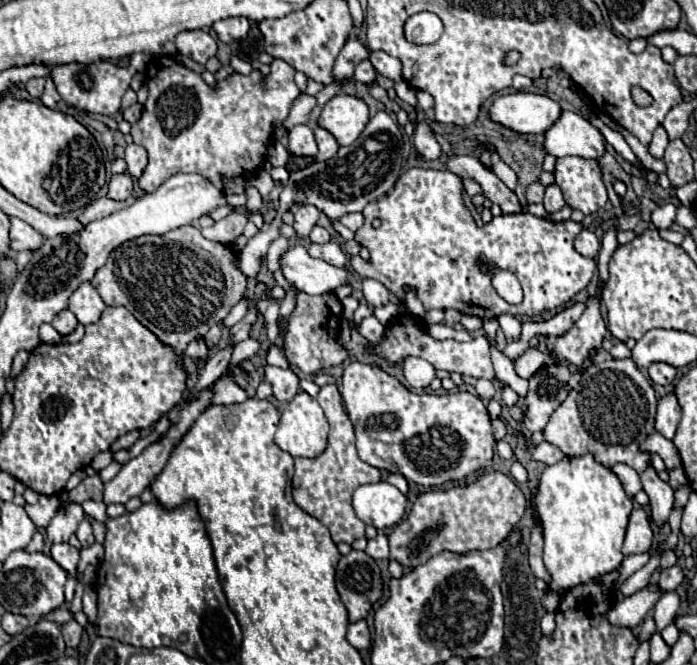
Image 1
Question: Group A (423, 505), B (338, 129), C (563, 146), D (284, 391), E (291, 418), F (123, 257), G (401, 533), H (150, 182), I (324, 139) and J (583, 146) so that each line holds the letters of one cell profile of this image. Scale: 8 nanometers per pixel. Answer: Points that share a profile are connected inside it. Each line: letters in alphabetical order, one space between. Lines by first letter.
A G
B
C J
D
E
F
H
I

